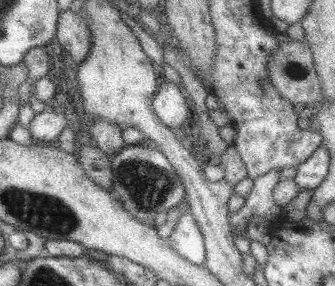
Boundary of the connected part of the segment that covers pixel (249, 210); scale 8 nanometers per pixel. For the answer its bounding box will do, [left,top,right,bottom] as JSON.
[228,168,281,238]

